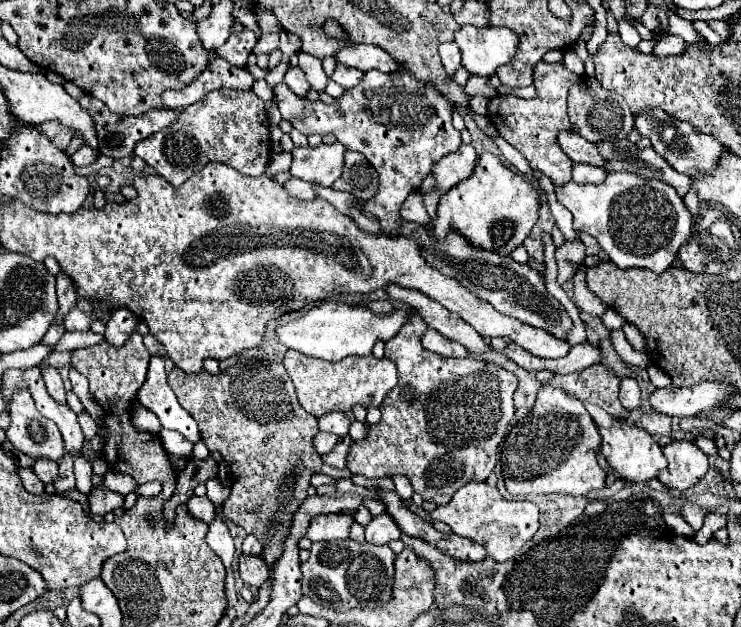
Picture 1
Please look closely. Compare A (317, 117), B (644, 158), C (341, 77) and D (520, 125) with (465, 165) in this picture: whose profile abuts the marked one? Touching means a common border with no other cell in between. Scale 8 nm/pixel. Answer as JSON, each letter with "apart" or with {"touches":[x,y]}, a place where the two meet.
{"A":{"touches":[443,157]},"B":"apart","C":"apart","D":"apart"}

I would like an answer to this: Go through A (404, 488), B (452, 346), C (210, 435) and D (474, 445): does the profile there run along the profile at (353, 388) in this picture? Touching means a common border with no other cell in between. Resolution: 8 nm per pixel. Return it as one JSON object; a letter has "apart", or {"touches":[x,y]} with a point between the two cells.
{"A":"apart","B":"apart","C":{"touches":[296,393]},"D":{"touches":[397,379]}}

